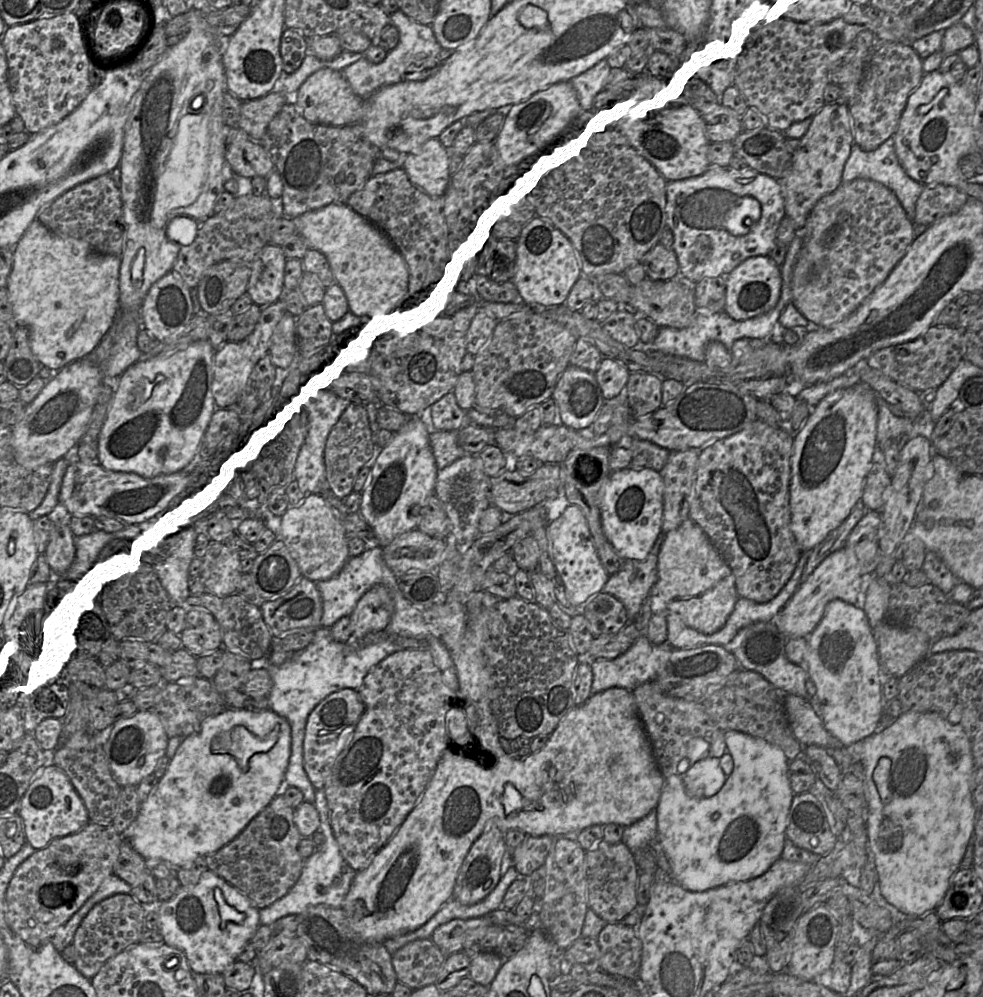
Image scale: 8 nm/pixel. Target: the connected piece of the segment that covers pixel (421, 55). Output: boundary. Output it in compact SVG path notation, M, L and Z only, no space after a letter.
M400 9L390 15L390 21L391 25L399 31L399 42L392 51L388 52L385 60L375 64L363 56L342 70L353 92L365 101L379 89L403 81L405 69L409 65L421 64L427 69L435 67L438 63L438 56L443 49L434 35L432 26L413 21Z

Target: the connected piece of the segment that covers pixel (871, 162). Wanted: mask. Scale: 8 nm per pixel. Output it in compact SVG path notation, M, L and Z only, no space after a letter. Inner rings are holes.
M893 137L888 138L877 149L872 151L862 150L853 139L850 154L844 164L842 182L849 182L858 178L879 182L892 190L905 210L907 217L913 221L916 202L924 185L910 178L901 167L895 152Z

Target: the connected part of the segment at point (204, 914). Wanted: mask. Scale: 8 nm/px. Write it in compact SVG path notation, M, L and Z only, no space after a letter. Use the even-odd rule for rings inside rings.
M204 871L200 880L193 886L180 886L176 895L168 901L157 901L154 905L144 905L148 911L155 911L159 917L159 930L164 943L181 950L189 963L193 973L222 974L230 965L237 961L242 948L261 925L259 909L250 899L225 881L223 878L210 871Z

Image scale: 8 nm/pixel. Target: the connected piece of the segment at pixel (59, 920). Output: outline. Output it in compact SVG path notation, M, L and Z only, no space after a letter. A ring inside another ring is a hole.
M90 821L80 831L56 838L45 848L36 850L17 867L8 884L5 919L9 928L32 947L51 942L58 928L82 907L108 876L114 874L113 867L122 842L123 836L115 830L112 823Z

